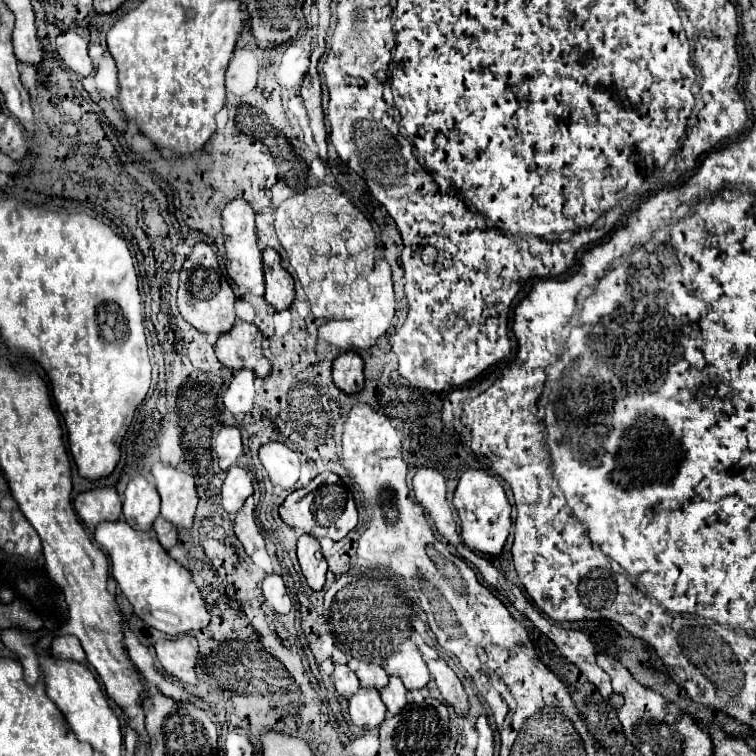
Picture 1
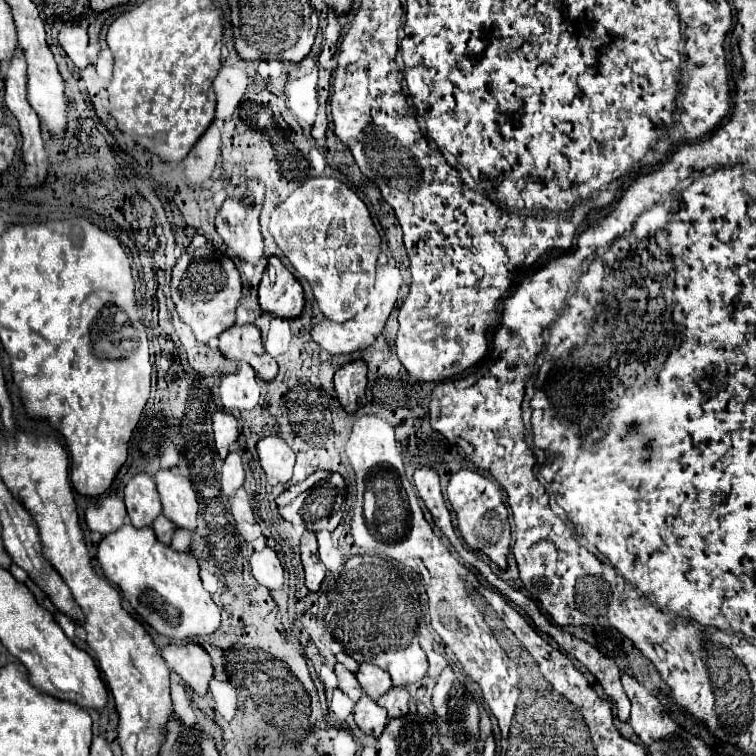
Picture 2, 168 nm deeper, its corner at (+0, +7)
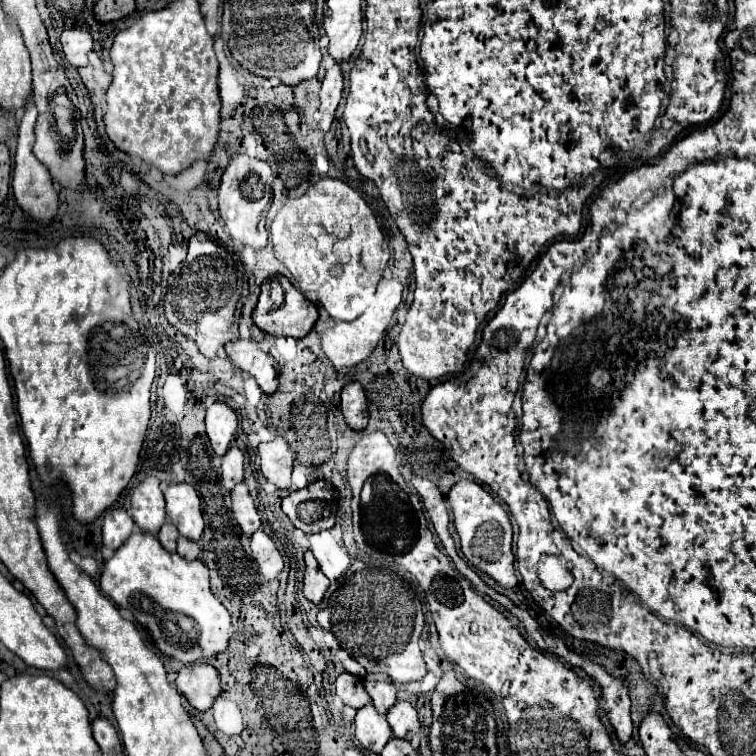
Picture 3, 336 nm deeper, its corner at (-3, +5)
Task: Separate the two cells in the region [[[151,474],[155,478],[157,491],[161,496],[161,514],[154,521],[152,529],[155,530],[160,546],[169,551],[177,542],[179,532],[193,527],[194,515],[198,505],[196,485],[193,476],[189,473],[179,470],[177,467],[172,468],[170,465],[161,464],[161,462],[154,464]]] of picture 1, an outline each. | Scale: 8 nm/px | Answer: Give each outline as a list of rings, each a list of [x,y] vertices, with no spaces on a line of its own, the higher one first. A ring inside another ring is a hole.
[[[161,462],[154,464],[151,474],[161,496],[160,517],[176,526],[179,531],[193,527],[198,505],[193,476]]]
[[[158,517],[154,521],[152,529],[155,530],[160,546],[166,551],[171,550],[173,545],[177,542],[180,532],[176,529],[176,526],[164,520],[163,517]]]

